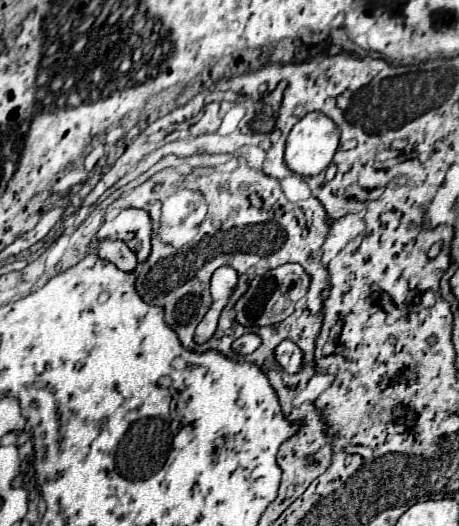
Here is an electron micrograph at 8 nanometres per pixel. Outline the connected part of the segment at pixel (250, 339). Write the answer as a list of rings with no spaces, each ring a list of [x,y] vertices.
[[[245,334],[243,338],[237,338],[233,342],[233,350],[239,354],[239,356],[247,356],[251,352],[257,350],[257,346],[261,344],[261,338],[257,334]]]

